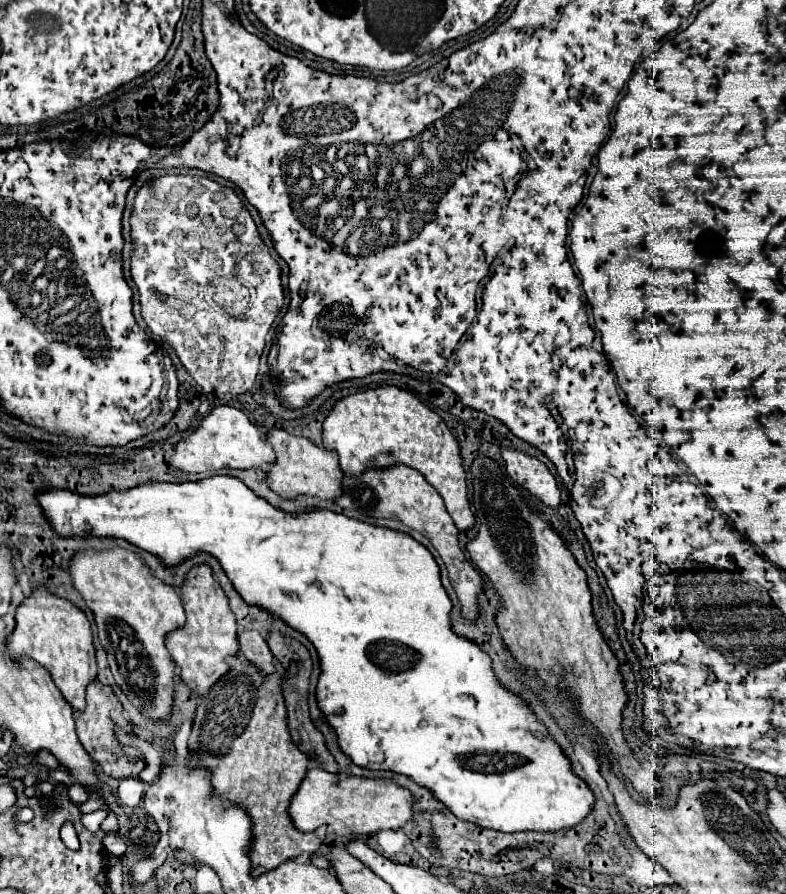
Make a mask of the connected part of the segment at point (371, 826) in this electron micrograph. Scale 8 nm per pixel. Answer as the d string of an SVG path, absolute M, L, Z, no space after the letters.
M310 766L294 800L290 802L290 818L302 832L312 832L322 824L332 826L338 836L376 834L378 830L398 830L414 814L414 794L406 792L392 780L360 778L352 774L332 774L320 766Z

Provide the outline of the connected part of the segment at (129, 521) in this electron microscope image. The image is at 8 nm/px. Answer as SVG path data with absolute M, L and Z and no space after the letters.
M210 476L200 482L182 482L182 484L142 484L126 492L110 492L110 494L100 494L100 496L80 496L70 490L48 490L48 492L42 492L38 500L40 500L40 506L46 518L52 522L52 528L62 536L92 534L92 536L124 538L132 542L134 546L156 554L168 566L174 566L176 562L188 556L194 556L198 550L210 552L212 556L216 556L224 572L232 580L234 588L248 604L258 604L276 616L282 614L282 618L292 628L302 632L316 646L316 652L320 658L320 670L322 670L320 682L316 688L318 704L326 720L330 722L330 726L336 730L342 752L350 756L354 764L370 768L370 770L392 770L396 774L406 774L416 784L432 790L432 794L440 802L444 802L458 818L474 822L482 828L492 828L500 832L568 830L570 826L578 826L578 822L582 822L582 818L586 818L586 814L590 814L590 810L594 808L594 800L596 800L594 792L588 788L588 784L582 778L578 778L572 772L572 764L568 756L562 752L558 742L548 734L548 728L536 718L530 704L524 702L520 694L508 690L498 680L492 668L492 658L476 642L472 642L466 636L458 636L452 630L452 622L450 622L452 602L440 582L440 568L434 556L420 542L416 542L410 534L390 530L384 526L372 526L372 524L348 518L344 514L336 514L336 512L320 510L320 508L290 514L290 512L284 512L268 504L264 498L256 496L242 480L232 478L232 476Z

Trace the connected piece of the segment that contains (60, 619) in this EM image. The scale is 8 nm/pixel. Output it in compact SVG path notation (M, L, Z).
M34 588L16 608L16 628L10 634L10 642L6 642L6 652L14 660L20 654L26 654L42 664L74 710L82 710L86 706L84 690L96 678L96 658L90 622L80 608L50 594L46 588Z

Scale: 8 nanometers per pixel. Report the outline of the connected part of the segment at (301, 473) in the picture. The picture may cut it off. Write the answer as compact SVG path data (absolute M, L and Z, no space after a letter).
M270 428L266 440L276 452L276 462L272 462L266 472L266 482L270 490L286 498L294 498L298 494L312 494L324 500L334 500L342 494L342 470L338 466L338 454L326 448L318 448L308 438L294 436L282 428Z

